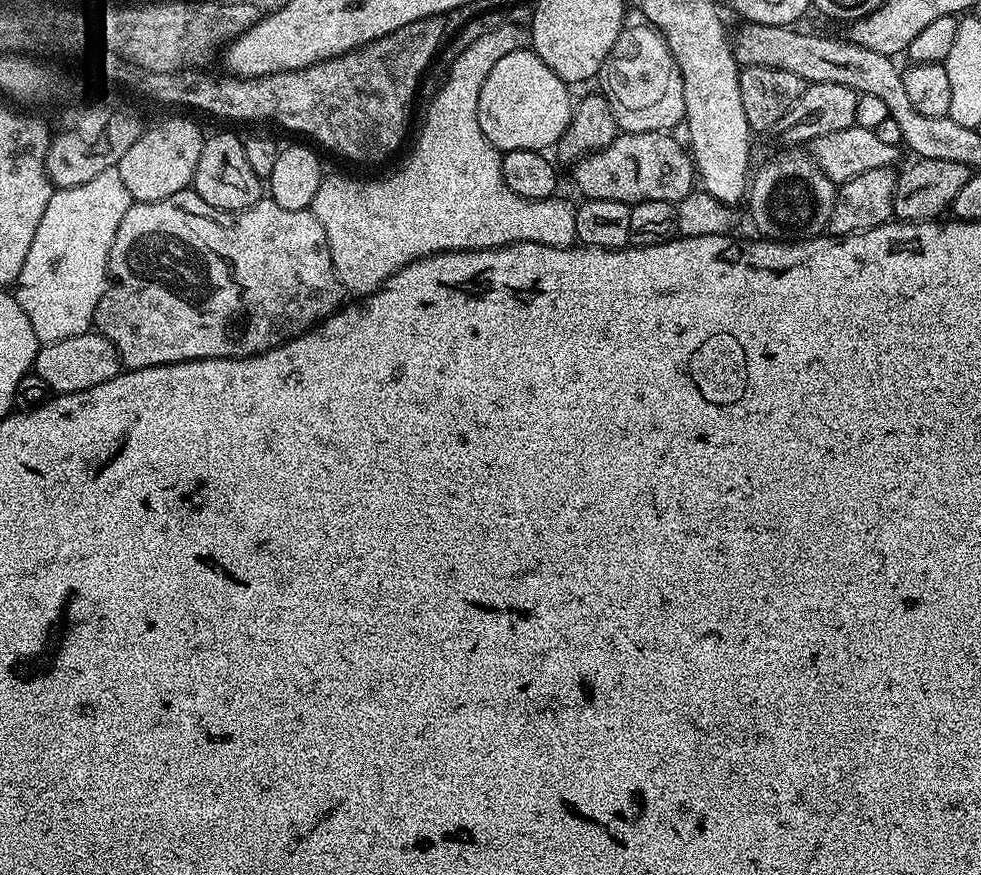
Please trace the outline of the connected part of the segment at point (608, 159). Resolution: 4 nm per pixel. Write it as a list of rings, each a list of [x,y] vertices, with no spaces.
[[[624,130],[616,135],[614,142],[610,142],[610,146],[606,146],[600,152],[591,152],[589,156],[583,156],[581,160],[575,161],[571,165],[572,180],[576,183],[577,190],[581,192],[581,197],[589,200],[607,198],[609,202],[630,205],[659,200],[665,200],[674,205],[679,204],[682,198],[686,198],[694,191],[698,177],[689,149],[681,141],[680,145],[674,137],[667,136],[668,134],[664,130],[659,132]]]

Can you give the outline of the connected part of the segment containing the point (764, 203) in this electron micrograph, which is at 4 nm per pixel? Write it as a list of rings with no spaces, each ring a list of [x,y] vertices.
[[[811,155],[804,156],[780,156],[772,160],[760,173],[753,175],[750,187],[746,193],[746,205],[752,215],[752,224],[757,228],[761,237],[769,240],[795,242],[805,238],[819,236],[825,231],[830,222],[830,210],[834,210],[834,198],[837,185],[812,159]]]

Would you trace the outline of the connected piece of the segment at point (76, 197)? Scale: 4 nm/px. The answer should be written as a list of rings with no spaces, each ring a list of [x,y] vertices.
[[[119,167],[102,170],[102,174],[90,178],[90,182],[82,182],[82,186],[53,191],[50,202],[46,202],[42,222],[38,222],[38,230],[34,230],[34,242],[30,242],[22,274],[14,288],[18,306],[22,306],[26,318],[30,318],[30,326],[34,326],[34,334],[41,345],[57,344],[62,338],[74,338],[93,327],[96,307],[108,285],[110,246],[126,210],[133,202],[130,190],[126,190],[122,183]]]

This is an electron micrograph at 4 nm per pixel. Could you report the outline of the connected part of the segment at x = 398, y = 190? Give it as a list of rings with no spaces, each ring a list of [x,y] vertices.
[[[510,24],[500,26],[498,30],[493,30],[490,34],[475,39],[466,50],[462,51],[462,54],[459,54],[457,60],[453,62],[452,67],[447,69],[448,81],[437,90],[436,97],[433,98],[432,105],[428,108],[428,117],[425,118],[424,125],[420,128],[420,137],[416,140],[416,149],[413,150],[408,165],[401,172],[394,173],[389,180],[372,180],[369,184],[359,184],[358,181],[351,180],[348,176],[325,175],[321,179],[318,194],[314,194],[310,211],[318,218],[318,222],[322,222],[322,230],[326,230],[326,238],[330,246],[330,258],[334,262],[334,270],[336,277],[340,280],[340,287],[344,289],[345,293],[352,295],[353,292],[353,297],[356,298],[369,296],[372,292],[377,292],[380,285],[386,283],[395,272],[402,270],[407,264],[412,264],[415,260],[421,260],[427,256],[436,256],[439,252],[477,252],[483,248],[505,248],[508,244],[521,244],[522,242],[567,248],[576,240],[576,208],[573,205],[568,205],[566,201],[560,200],[561,198],[531,200],[514,194],[514,190],[510,190],[510,186],[506,186],[506,182],[502,178],[502,162],[500,161],[502,153],[500,149],[495,148],[488,141],[486,134],[482,134],[482,126],[478,126],[478,114],[476,113],[478,110],[478,94],[482,94],[482,82],[486,82],[486,74],[490,74],[490,70],[494,70],[498,58],[506,58],[506,54],[510,54],[514,50],[528,48],[529,44],[529,29],[522,24]]]

